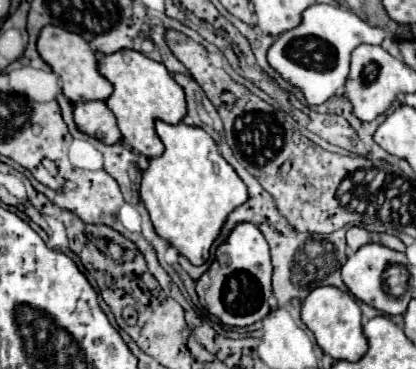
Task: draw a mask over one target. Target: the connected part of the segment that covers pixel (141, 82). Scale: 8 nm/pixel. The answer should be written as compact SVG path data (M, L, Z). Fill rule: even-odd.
M118 50L106 54L98 60L98 72L114 86L112 96L106 100L106 106L114 112L122 140L132 146L138 154L146 158L156 158L164 152L164 146L154 130L154 120L178 124L186 114L186 102L182 88L174 82L164 64L150 60L136 50Z

